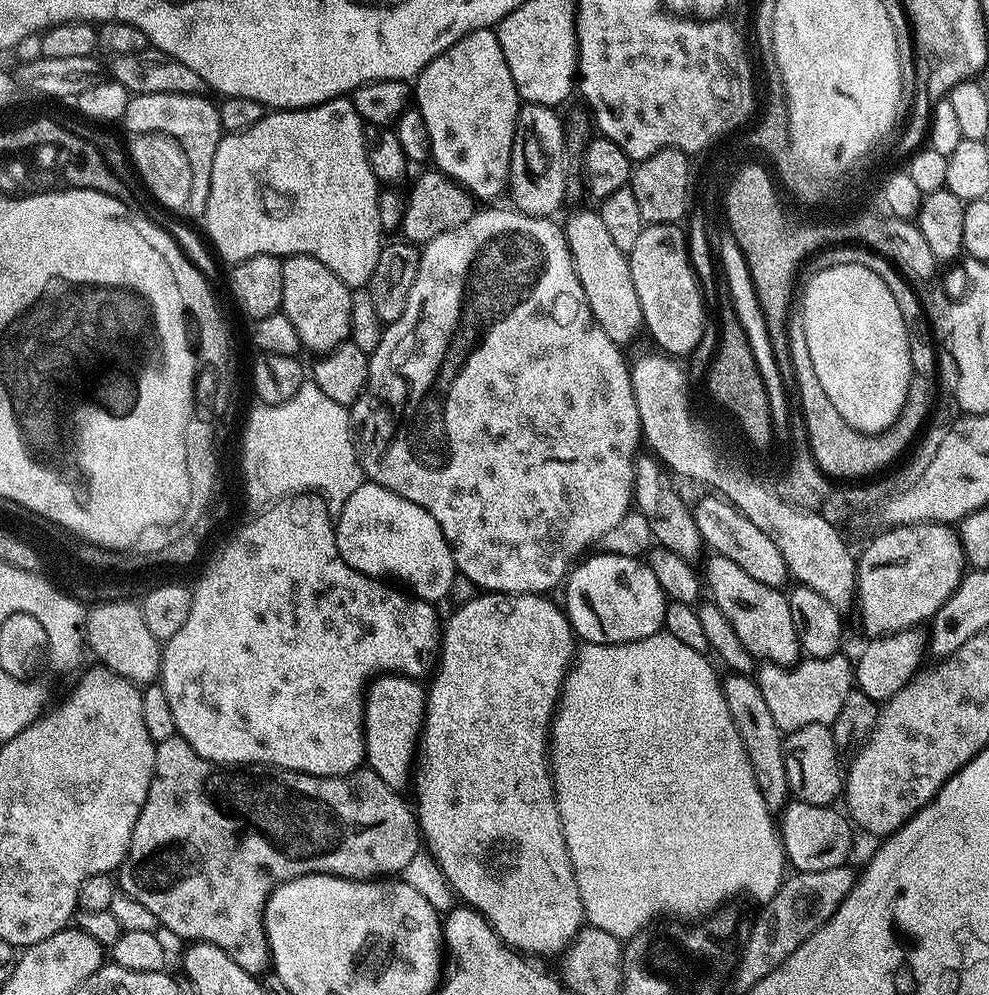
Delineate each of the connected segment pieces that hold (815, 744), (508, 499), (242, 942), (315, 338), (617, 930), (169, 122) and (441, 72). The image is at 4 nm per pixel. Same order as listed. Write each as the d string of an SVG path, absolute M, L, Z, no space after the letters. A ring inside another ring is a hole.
M827 724L802 726L787 733L784 736L784 762L789 793L795 799L811 804L835 805L841 799L844 786L840 755L841 749L837 747L832 729Z
M484 206L462 226L454 226L452 230L446 230L438 234L427 244L420 248L420 261L418 262L418 274L414 278L414 286L410 286L410 298L406 298L406 310L402 310L402 318L398 318L392 324L385 327L378 346L368 357L368 380L364 384L362 394L357 398L355 404L351 405L350 415L354 429L354 440L358 445L360 457L360 471L371 483L378 486L386 486L386 490L394 490L402 498L414 502L414 506L422 506L426 514L434 517L434 522L442 526L442 534L452 551L452 557L456 563L457 573L463 579L468 580L477 589L484 592L539 592L541 594L551 593L551 588L559 589L565 583L570 569L577 563L578 558L583 557L589 551L592 543L603 541L604 536L622 520L624 515L633 507L634 497L632 495L632 483L634 482L634 470L636 469L636 457L638 449L642 444L642 433L640 431L640 419L638 418L638 406L634 402L634 390L632 389L632 373L629 361L624 361L621 345L615 344L598 326L590 306L586 302L586 294L582 294L582 282L578 282L578 274L574 270L574 262L570 254L570 246L564 237L564 229L555 219L546 216L527 216L517 212L511 206L505 208L492 208L496 206Z
M171 736L166 738L166 742L156 745L156 753L154 754L154 774L150 782L150 790L146 794L146 802L142 806L142 814L138 814L138 822L134 822L134 834L130 838L130 846L128 852L124 856L124 861L120 863L118 869L118 888L121 893L124 892L136 904L141 904L162 927L168 932L173 932L176 936L181 936L184 942L203 942L218 946L218 950L222 950L226 954L230 954L230 958L234 958L234 962L238 962L238 966L242 966L242 970L246 970L252 976L257 978L263 977L269 971L272 963L272 952L268 949L268 936L264 933L264 907L268 901L268 896L273 892L279 884L285 884L287 880L293 880L299 876L340 876L343 880L375 880L377 878L392 878L397 874L403 873L404 867L410 863L410 858L414 858L414 854L421 851L422 837L419 828L416 825L416 815L411 803L408 804L403 800L401 793L397 789L386 786L386 782L382 782L382 778L378 778L378 774L374 774L371 768L361 766L355 772L348 772L345 776L311 776L305 772L289 772L282 768L273 768L271 766L225 766L222 764L211 764L206 758L202 758L194 750L194 746L190 746L190 742L186 742L186 738L181 736Z
M286 256L282 260L281 309L290 318L305 349L315 354L332 352L350 337L350 298L352 289L318 258Z
M661 630L650 638L625 644L581 643L564 676L564 687L550 725L550 767L560 825L566 850L570 854L570 866L574 870L574 882L578 882L584 903L585 921L591 927L606 930L606 934L614 934L621 942L647 929L652 916L677 916L680 920L700 922L713 915L723 900L732 900L735 896L749 896L757 900L757 905L763 906L770 898L774 898L774 894L778 894L786 879L784 842L779 831L773 827L773 815L758 790L750 758L746 758L742 738L738 730L734 730L730 710L726 710L721 677L716 677L708 658L705 653L690 650L690 646L685 646L683 642L678 642L678 638Z
M189 92L174 94L129 95L128 105L124 111L122 127L129 134L143 132L161 132L179 142L190 160L193 171L193 185L190 186L190 198L187 211L192 211L196 218L203 217L204 207L210 194L210 170L214 166L214 154L220 145L222 129L219 110L215 103L208 101L207 95L192 96Z
M492 28L474 30L454 42L454 46L442 50L442 54L428 63L414 80L414 106L422 114L430 134L430 160L435 171L462 185L477 201L492 202L495 196L503 197L508 186L510 154L521 103L514 78L510 78L510 66L506 66L502 46L498 46Z

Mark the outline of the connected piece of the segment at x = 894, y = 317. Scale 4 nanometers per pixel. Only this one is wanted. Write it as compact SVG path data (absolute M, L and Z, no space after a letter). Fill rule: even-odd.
M835 264L807 278L804 305L800 308L804 319L802 343L810 350L810 362L814 362L814 374L818 374L818 382L822 382L822 390L826 390L826 398L834 402L834 410L838 410L854 430L869 434L885 432L898 418L912 381L906 322L902 322L902 310L898 310L894 294L890 294L886 282L882 282L874 270L857 264Z

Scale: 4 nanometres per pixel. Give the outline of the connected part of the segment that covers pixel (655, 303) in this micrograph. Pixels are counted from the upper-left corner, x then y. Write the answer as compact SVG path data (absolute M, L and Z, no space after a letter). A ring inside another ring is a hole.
M645 224L638 242L627 253L630 278L634 278L634 290L638 290L638 302L642 306L644 328L661 353L673 358L691 357L703 338L704 301L695 269L688 256L688 238L685 229L675 224Z

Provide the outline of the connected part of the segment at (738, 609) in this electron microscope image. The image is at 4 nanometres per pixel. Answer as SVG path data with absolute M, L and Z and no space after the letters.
M709 555L709 560L703 561L703 571L706 573L706 588L712 591L710 600L718 606L722 614L726 616L726 620L730 626L734 628L734 633L738 634L741 639L742 646L749 651L751 656L757 661L767 662L770 664L794 664L801 659L800 643L798 642L798 634L794 630L794 618L790 618L790 606L788 605L788 597L781 589L771 588L762 582L757 582L755 578L750 578L750 574L746 574L746 570L742 570L742 566L738 566L735 562L730 562L730 558L722 558L721 556Z

